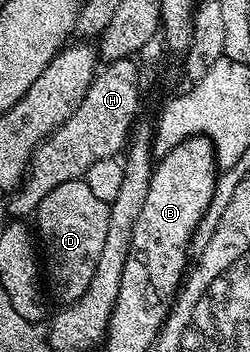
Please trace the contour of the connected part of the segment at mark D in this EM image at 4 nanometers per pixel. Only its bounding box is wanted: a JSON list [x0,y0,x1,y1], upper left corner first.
[33,179,109,302]

